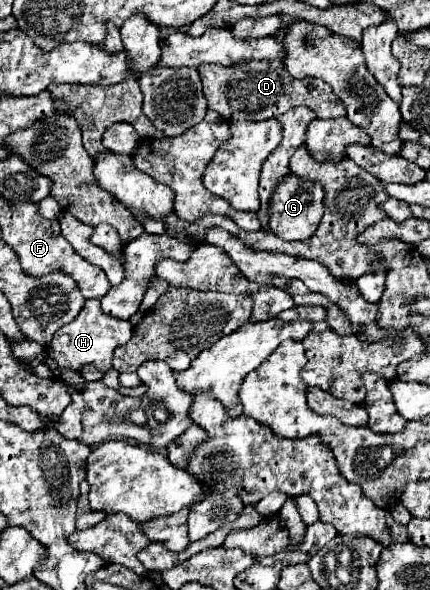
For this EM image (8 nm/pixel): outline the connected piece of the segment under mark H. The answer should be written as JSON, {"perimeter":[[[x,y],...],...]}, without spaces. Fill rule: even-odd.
{"perimeter":[[[87,299],[81,313],[69,325],[63,325],[55,333],[51,345],[47,347],[47,355],[59,367],[69,367],[69,369],[79,371],[83,365],[93,365],[99,371],[109,371],[113,365],[111,363],[113,351],[119,345],[125,345],[131,339],[131,335],[133,335],[133,329],[131,329],[129,321],[121,321],[121,319],[115,319],[111,315],[105,315],[101,311],[99,299]]]}

